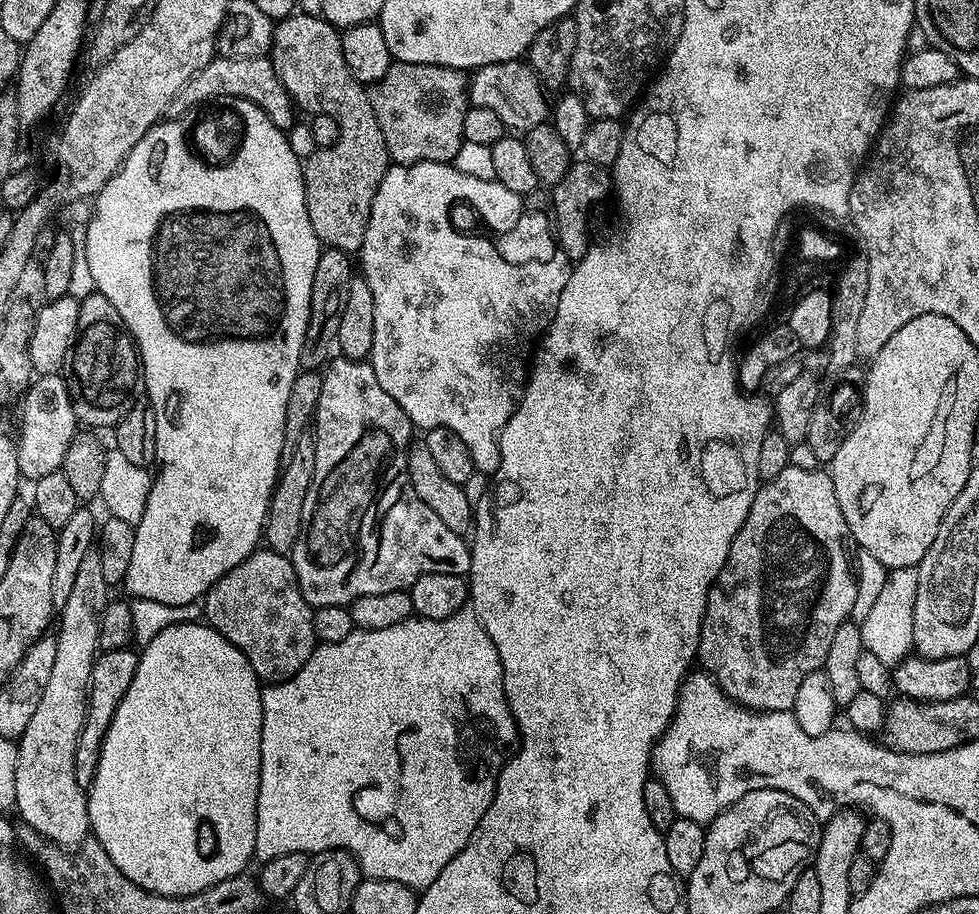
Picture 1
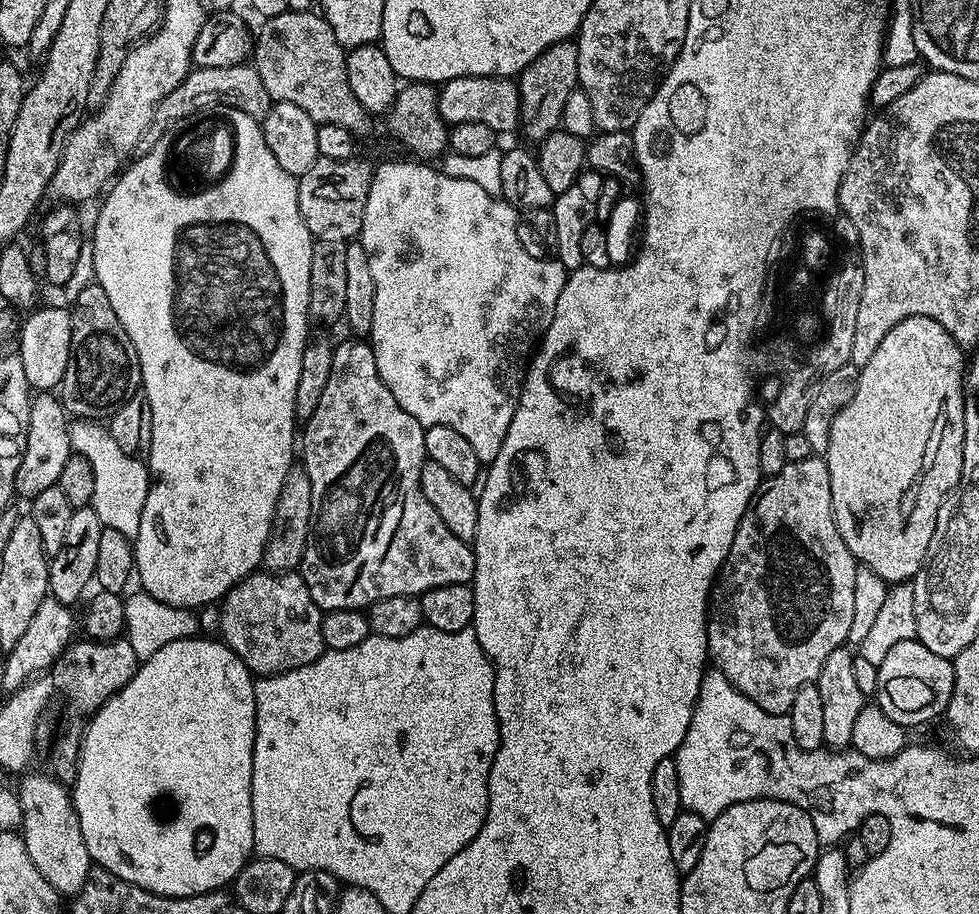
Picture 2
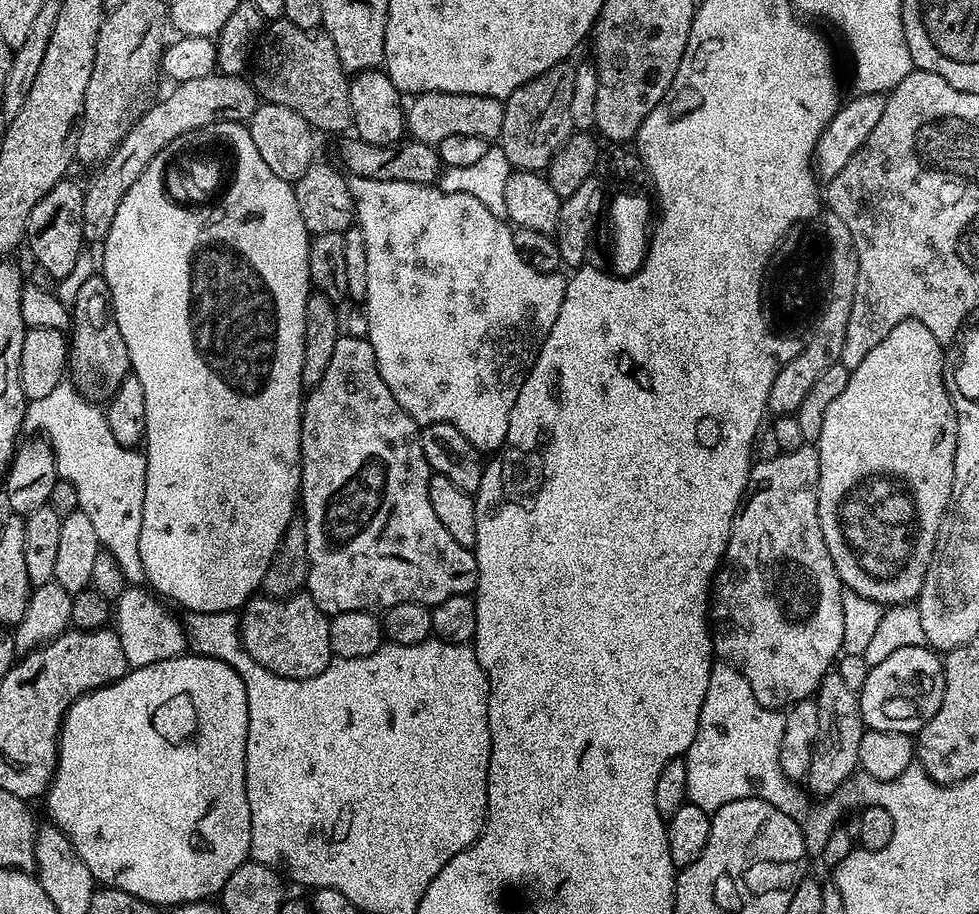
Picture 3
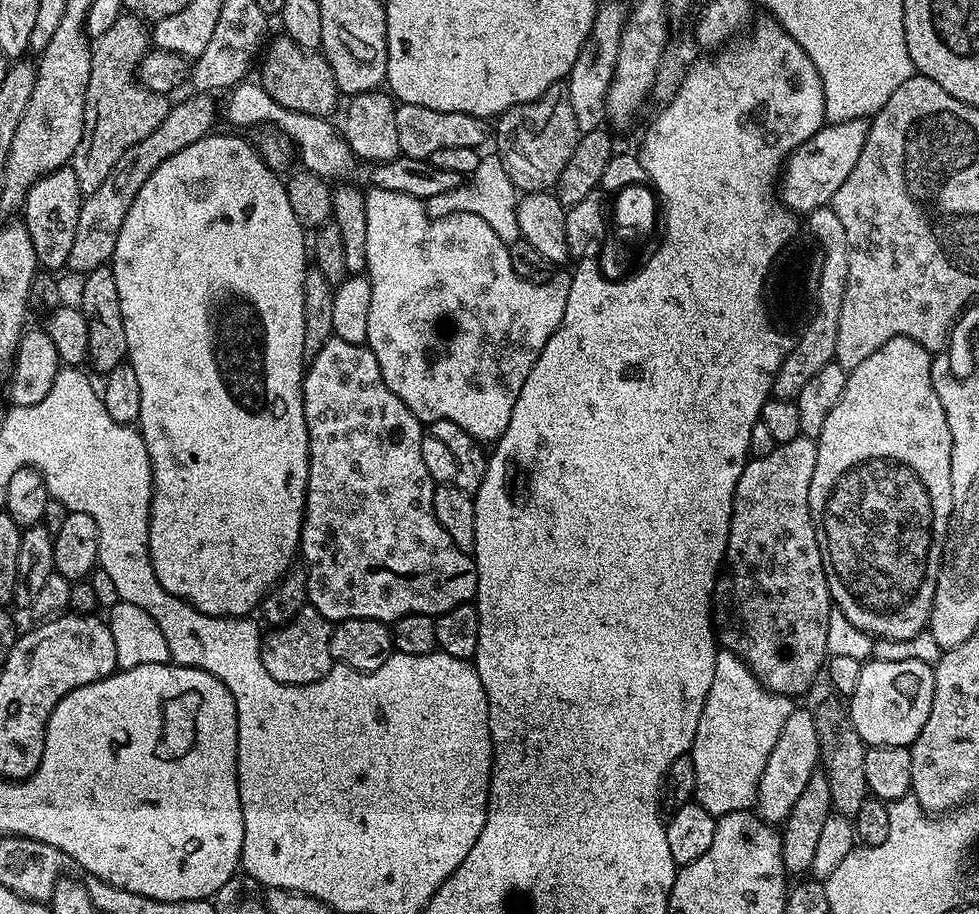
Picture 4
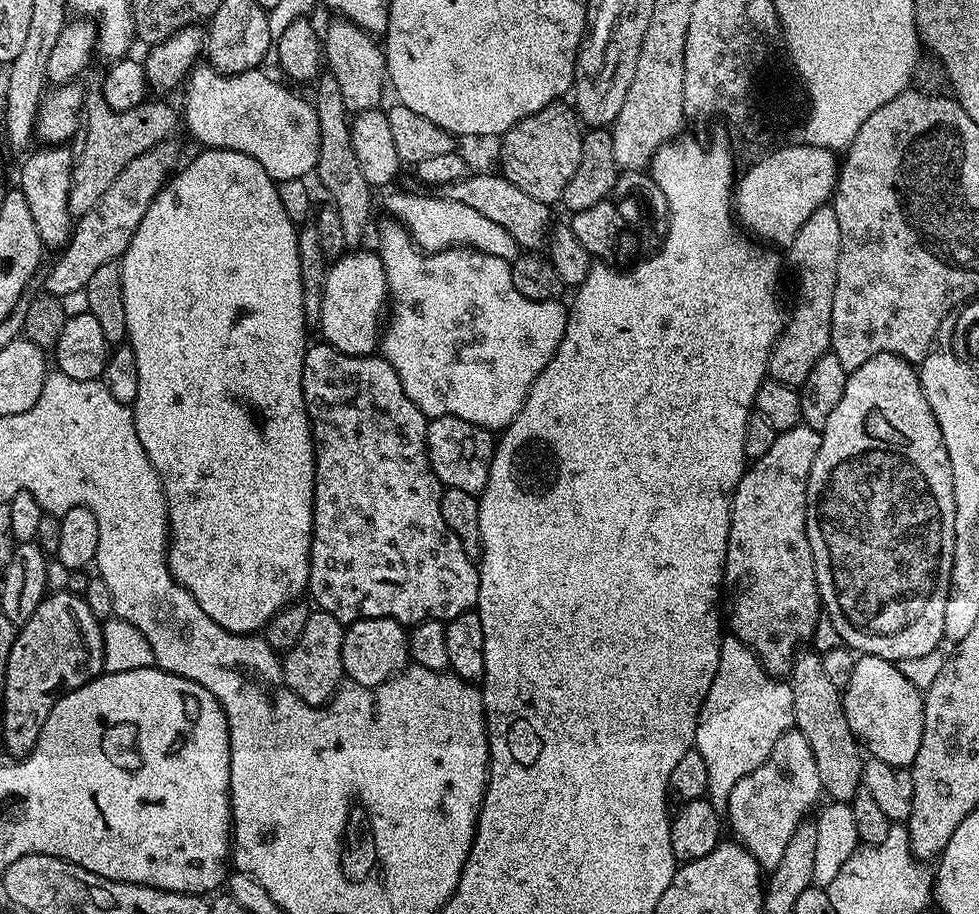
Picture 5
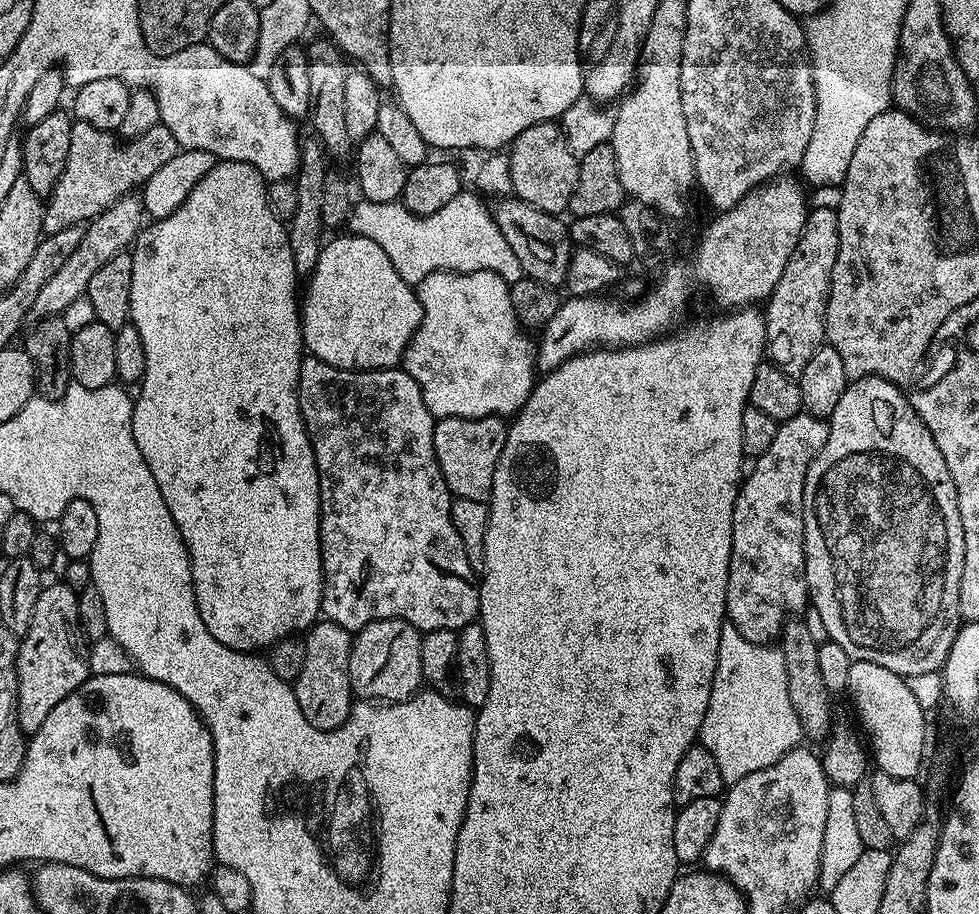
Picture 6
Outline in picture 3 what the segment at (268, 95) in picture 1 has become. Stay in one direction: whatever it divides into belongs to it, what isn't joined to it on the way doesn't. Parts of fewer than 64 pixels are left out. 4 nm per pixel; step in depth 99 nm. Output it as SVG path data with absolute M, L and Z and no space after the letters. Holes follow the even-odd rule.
M213 74L206 78L194 78L194 82L182 82L173 87L173 92L169 96L164 96L153 108L145 107L140 113L132 129L122 138L122 142L114 151L108 155L108 159L99 165L96 177L84 188L84 205L82 206L82 234L89 245L103 245L106 234L110 234L110 222L114 222L114 213L118 211L118 202L134 186L136 179L150 166L154 154L158 150L165 148L174 138L186 134L195 128L201 128L207 124L213 124L219 120L239 120L248 122L254 114L258 105L258 93L251 83L244 81L243 75L223 75Z

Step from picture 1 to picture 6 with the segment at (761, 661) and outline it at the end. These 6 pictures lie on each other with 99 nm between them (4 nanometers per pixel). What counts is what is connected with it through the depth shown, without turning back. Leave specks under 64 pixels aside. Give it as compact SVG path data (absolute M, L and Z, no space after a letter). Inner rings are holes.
M806 411L789 420L779 421L770 450L755 457L753 473L743 477L740 492L736 495L724 611L727 623L735 626L742 638L755 644L772 644L779 637L784 621L793 614L803 613L809 607L804 553L804 483L827 437L828 420L811 416Z

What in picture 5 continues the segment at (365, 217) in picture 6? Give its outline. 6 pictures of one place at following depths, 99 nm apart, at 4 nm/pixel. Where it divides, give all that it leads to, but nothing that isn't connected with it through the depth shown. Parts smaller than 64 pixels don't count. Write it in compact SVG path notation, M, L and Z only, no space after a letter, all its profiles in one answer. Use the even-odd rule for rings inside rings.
M392 192L384 200L384 208L389 217L403 224L404 229L412 235L413 244L421 252L444 252L448 248L467 246L509 262L522 252L514 237L502 230L498 222L490 222L490 218L478 214L478 210L471 206L462 206L462 202L447 200L439 194L419 196L416 192Z

